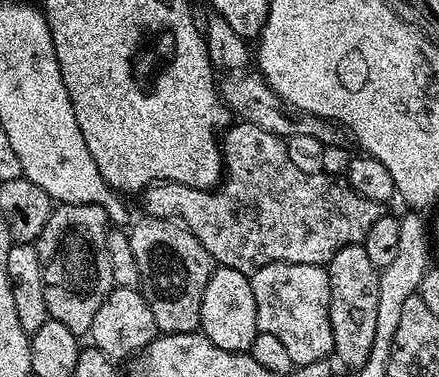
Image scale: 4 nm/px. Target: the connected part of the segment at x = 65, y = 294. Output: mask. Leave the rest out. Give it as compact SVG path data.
M62 204L54 207L51 218L47 218L47 226L43 226L43 234L35 241L41 263L43 298L47 302L49 319L63 322L63 326L67 326L67 330L71 330L78 338L88 333L89 327L95 322L95 314L99 314L99 306L103 306L115 287L111 278L111 258L107 250L110 231L109 214L101 205Z

